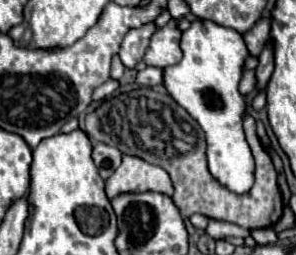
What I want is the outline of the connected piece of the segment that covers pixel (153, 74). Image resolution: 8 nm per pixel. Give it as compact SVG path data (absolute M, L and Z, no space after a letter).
M146 67L144 71L138 71L136 73L136 83L138 85L160 85L162 83L162 69L158 67Z

